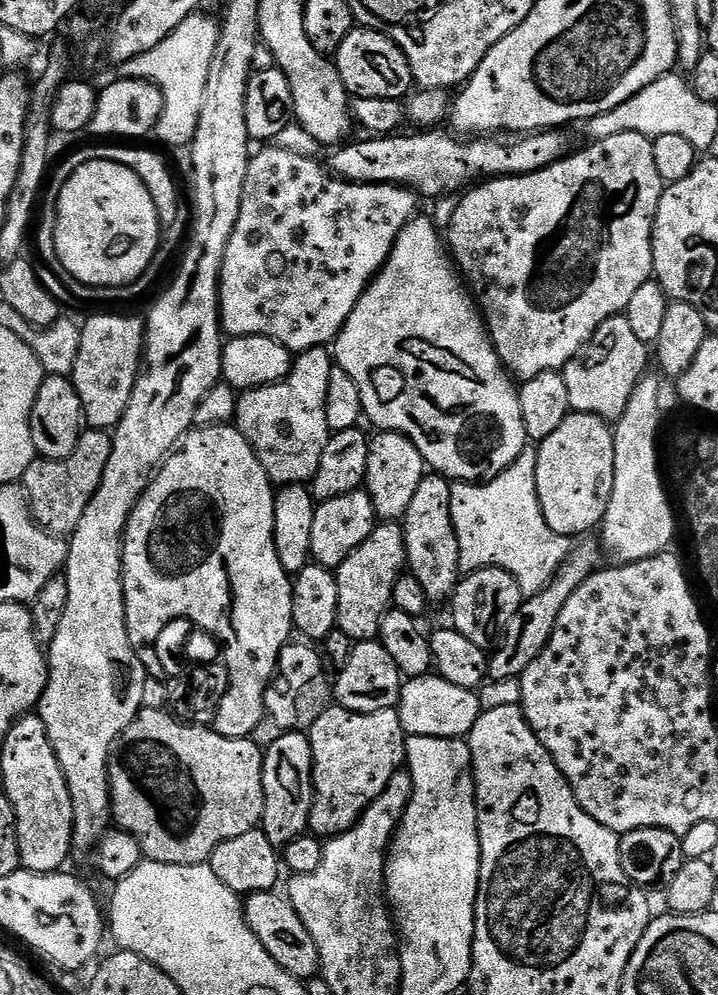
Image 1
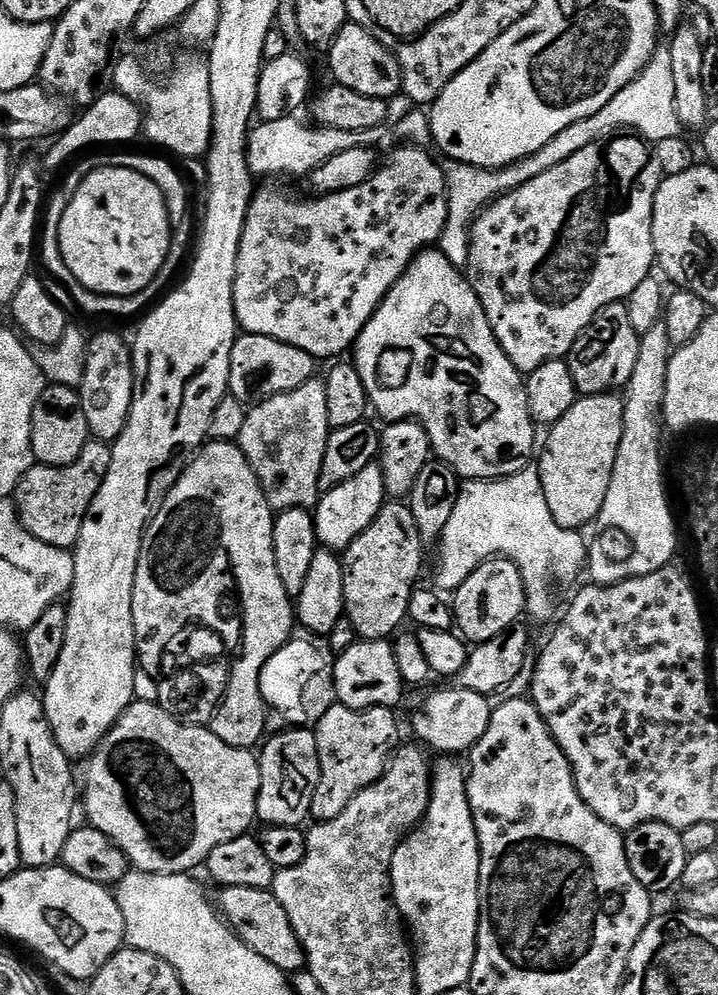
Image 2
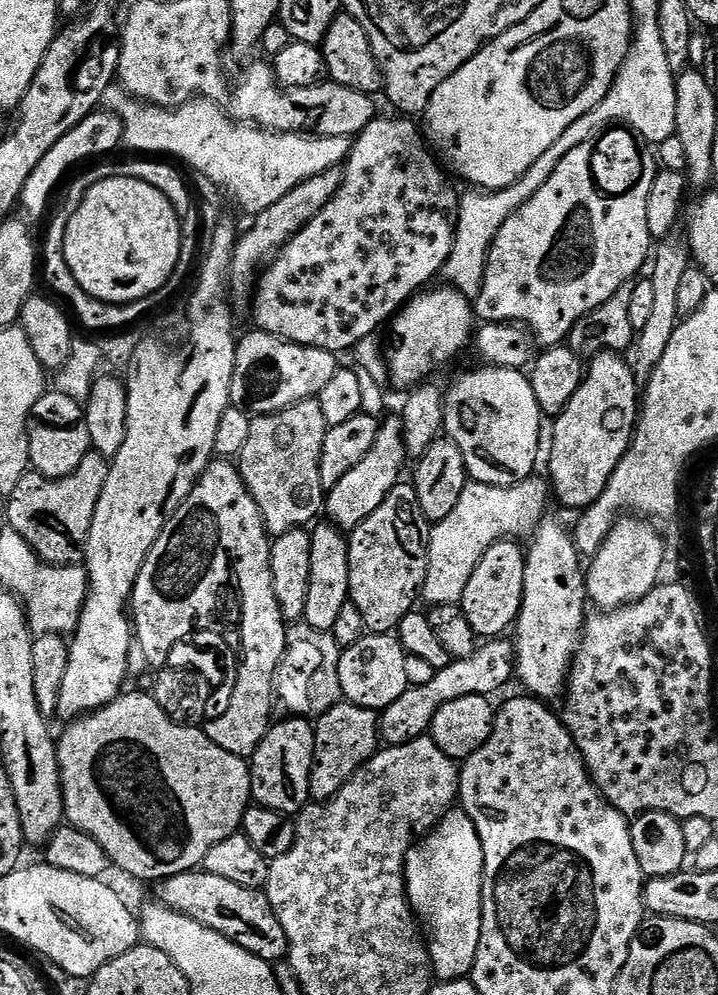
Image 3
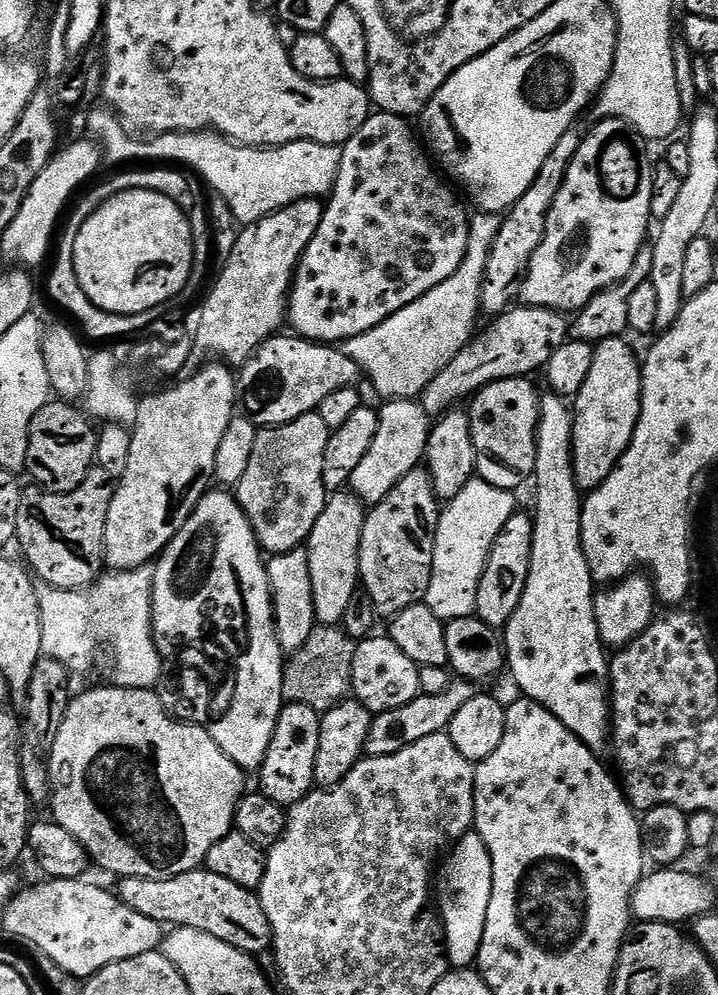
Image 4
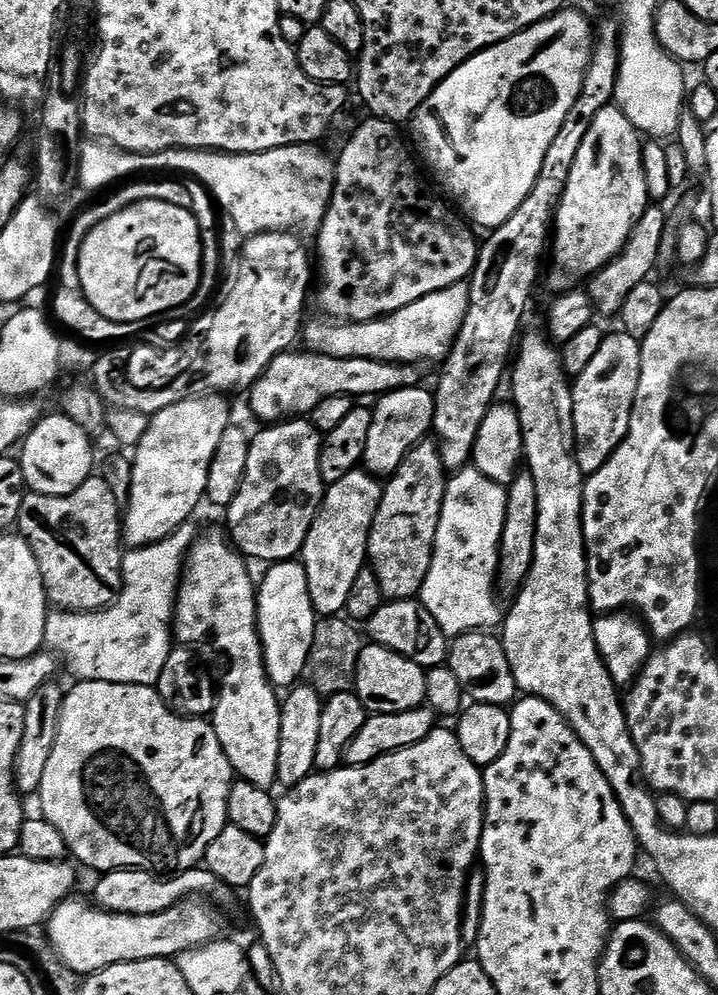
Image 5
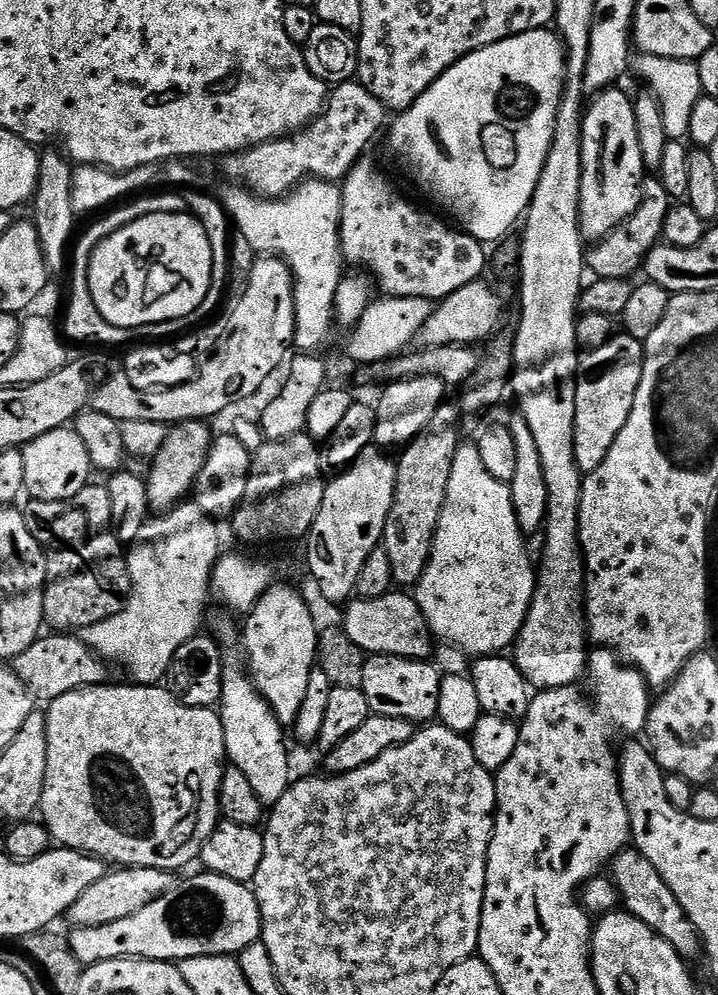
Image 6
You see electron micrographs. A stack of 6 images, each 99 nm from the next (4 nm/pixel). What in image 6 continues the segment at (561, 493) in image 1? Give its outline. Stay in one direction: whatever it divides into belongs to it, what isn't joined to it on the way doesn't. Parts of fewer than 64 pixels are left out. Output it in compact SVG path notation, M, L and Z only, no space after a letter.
M613 334L602 346L591 349L581 359L576 375L576 417L574 418L574 458L581 473L598 470L614 446L614 438L626 426L634 406L638 382L642 382L644 345L627 334Z

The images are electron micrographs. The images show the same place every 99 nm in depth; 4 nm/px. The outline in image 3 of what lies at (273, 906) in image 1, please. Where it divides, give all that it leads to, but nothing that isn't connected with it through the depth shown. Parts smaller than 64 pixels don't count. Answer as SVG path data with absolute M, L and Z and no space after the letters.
M203 870L172 876L163 881L159 888L159 903L165 904L171 912L181 912L191 920L202 922L202 926L222 934L222 938L230 938L230 942L242 946L242 950L250 950L250 954L263 960L280 962L287 957L286 932L282 930L278 916L274 914L267 895L261 889L238 886L238 882L218 878L218 874Z

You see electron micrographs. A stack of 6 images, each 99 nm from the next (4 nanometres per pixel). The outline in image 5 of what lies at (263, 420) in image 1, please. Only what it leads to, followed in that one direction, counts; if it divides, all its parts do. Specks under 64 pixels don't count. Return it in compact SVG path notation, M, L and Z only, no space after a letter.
M289 418L283 422L273 423L271 426L264 426L256 437L250 440L250 458L246 458L246 474L242 478L242 486L238 490L238 494L234 498L234 502L229 504L226 509L228 515L228 528L231 543L241 556L252 560L265 560L265 565L271 566L279 564L282 560L297 559L304 551L304 543L306 542L306 534L310 534L310 526L314 526L314 518L320 509L320 503L324 501L326 485L322 474L320 473L320 446L322 443L322 433L312 425L311 419L308 418Z

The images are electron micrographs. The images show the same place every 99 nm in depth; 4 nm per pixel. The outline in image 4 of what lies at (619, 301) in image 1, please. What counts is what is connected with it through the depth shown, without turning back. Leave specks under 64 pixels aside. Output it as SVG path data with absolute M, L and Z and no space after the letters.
M600 118L595 122L597 124L589 130L588 136L586 132L581 139L566 170L562 186L546 217L544 237L532 251L528 270L518 285L519 299L529 308L549 308L565 314L579 312L590 298L594 298L594 294L630 274L634 258L649 239L648 220L653 219L652 172L650 164L648 168L644 161L642 137L624 120Z

